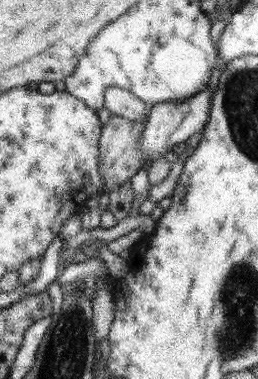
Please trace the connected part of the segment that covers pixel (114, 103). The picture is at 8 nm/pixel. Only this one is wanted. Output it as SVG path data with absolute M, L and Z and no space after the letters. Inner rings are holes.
M109 86L104 90L104 106L112 115L135 121L147 116L150 105L123 88Z

